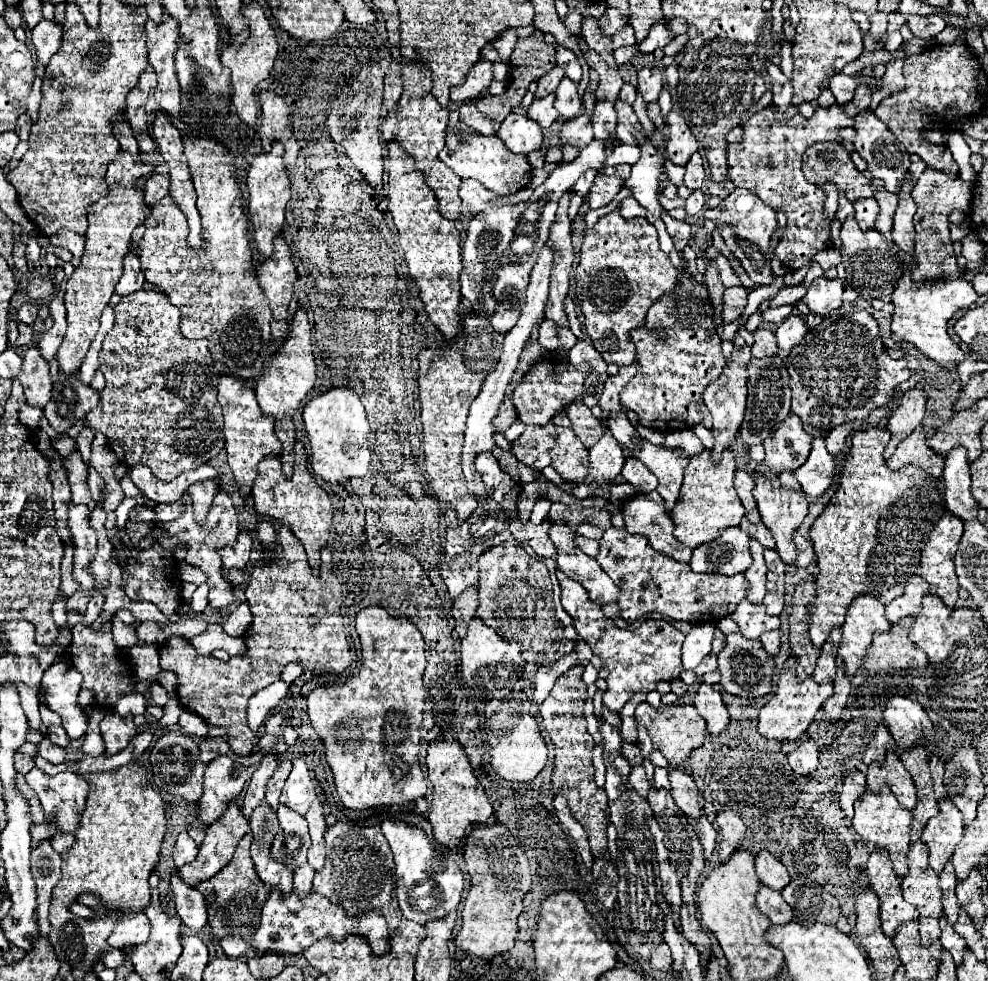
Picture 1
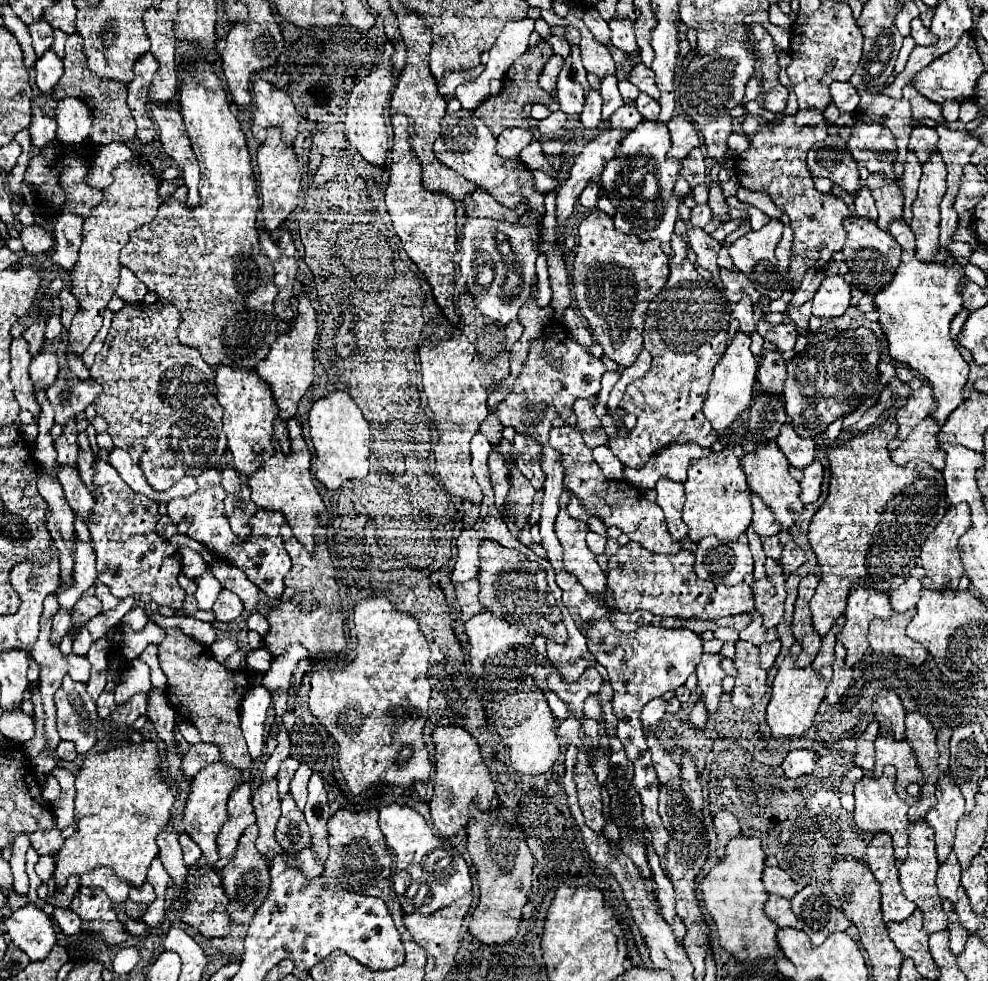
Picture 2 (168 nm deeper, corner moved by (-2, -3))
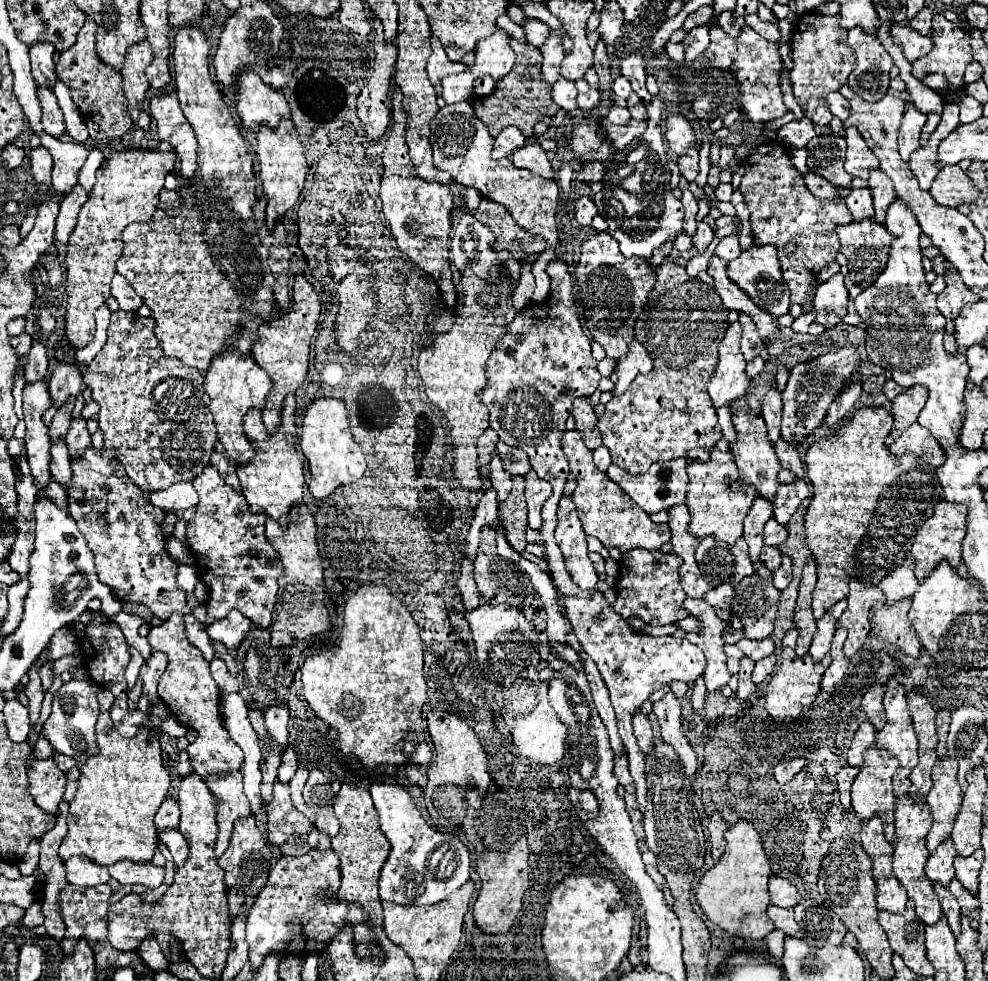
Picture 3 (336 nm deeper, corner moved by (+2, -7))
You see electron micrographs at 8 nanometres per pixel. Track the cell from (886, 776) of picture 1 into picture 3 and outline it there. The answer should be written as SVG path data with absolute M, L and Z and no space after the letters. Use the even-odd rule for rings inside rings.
M890 676L890 680L886 682L886 694L884 694L884 710L886 710L886 724L884 728L876 734L876 748L884 748L888 750L892 756L896 756L900 760L900 768L894 774L894 794L898 798L902 798L904 794L908 794L910 788L910 780L908 774L912 772L912 768L918 764L918 738L914 734L914 726L912 726L912 718L910 718L910 710L906 704L906 690L904 686Z

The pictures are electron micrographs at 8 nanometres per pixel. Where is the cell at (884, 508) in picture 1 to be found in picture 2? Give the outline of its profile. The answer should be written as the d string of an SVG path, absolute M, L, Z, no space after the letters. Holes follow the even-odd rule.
M892 418L872 426L868 432L858 434L836 448L828 450L830 462L830 494L824 506L812 516L808 528L808 542L816 552L822 578L816 588L816 594L810 600L812 626L820 636L826 636L834 622L844 614L848 592L854 584L868 586L872 590L880 590L890 594L896 586L904 584L910 570L918 564L920 546L924 538L932 532L936 522L948 510L948 500L944 494L944 478L942 472L932 468L928 462L908 462L906 466L896 466L890 460L888 444L896 436L896 424Z

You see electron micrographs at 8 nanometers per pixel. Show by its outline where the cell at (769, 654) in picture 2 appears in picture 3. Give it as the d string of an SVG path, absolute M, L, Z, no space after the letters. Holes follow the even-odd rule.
M766 656L762 660L756 662L756 668L752 672L752 682L754 684L762 684L774 670L774 664L776 664L776 658L774 656Z

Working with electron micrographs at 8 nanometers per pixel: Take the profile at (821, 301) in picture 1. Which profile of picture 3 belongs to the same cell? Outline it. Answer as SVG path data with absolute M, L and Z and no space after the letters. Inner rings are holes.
M840 272L818 286L812 306L816 310L816 322L824 328L834 328L842 322L848 312L848 288L844 286Z

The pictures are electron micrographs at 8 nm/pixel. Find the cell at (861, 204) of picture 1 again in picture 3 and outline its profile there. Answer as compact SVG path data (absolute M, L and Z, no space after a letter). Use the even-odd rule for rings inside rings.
M860 188L860 190L852 190L846 196L846 204L854 216L854 220L862 220L862 218L870 218L874 214L872 208L872 194L870 188Z

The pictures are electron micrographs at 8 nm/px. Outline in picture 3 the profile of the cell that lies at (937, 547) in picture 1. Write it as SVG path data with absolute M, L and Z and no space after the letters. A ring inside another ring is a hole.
M938 502L934 506L932 518L928 518L916 532L914 544L910 550L910 556L914 558L916 564L916 578L922 582L936 566L940 560L948 560L952 568L958 568L960 556L962 556L962 540L966 536L966 506L964 504L952 504L952 502Z

